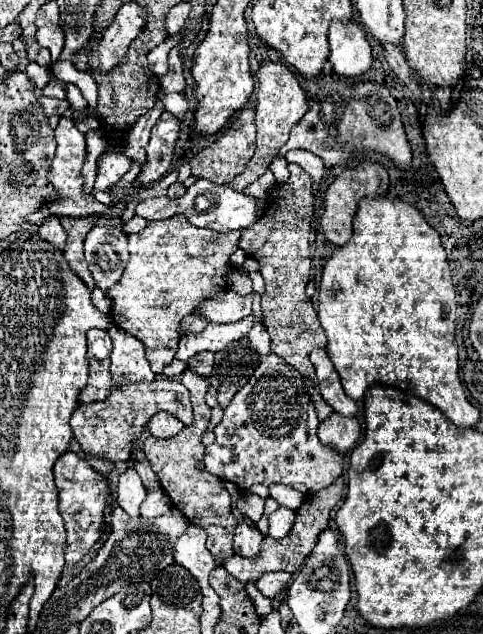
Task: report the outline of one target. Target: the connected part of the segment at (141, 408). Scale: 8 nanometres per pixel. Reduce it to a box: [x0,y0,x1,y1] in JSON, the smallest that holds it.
[70,378,194,464]

